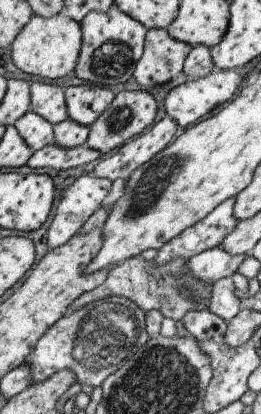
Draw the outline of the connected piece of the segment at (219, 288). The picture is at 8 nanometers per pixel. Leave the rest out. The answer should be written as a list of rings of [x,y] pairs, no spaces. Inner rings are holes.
[[[224,277],[215,281],[212,286],[209,311],[224,318],[228,323],[240,311],[242,295],[233,285],[230,277]]]

